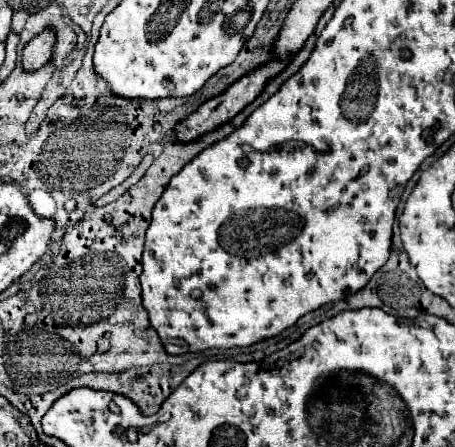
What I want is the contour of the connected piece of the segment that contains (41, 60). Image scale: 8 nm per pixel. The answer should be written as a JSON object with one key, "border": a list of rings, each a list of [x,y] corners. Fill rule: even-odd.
{"border":[[[45,28],[45,32],[39,32],[25,48],[23,48],[23,68],[25,70],[37,70],[41,68],[53,54],[55,38],[51,28]]]}

